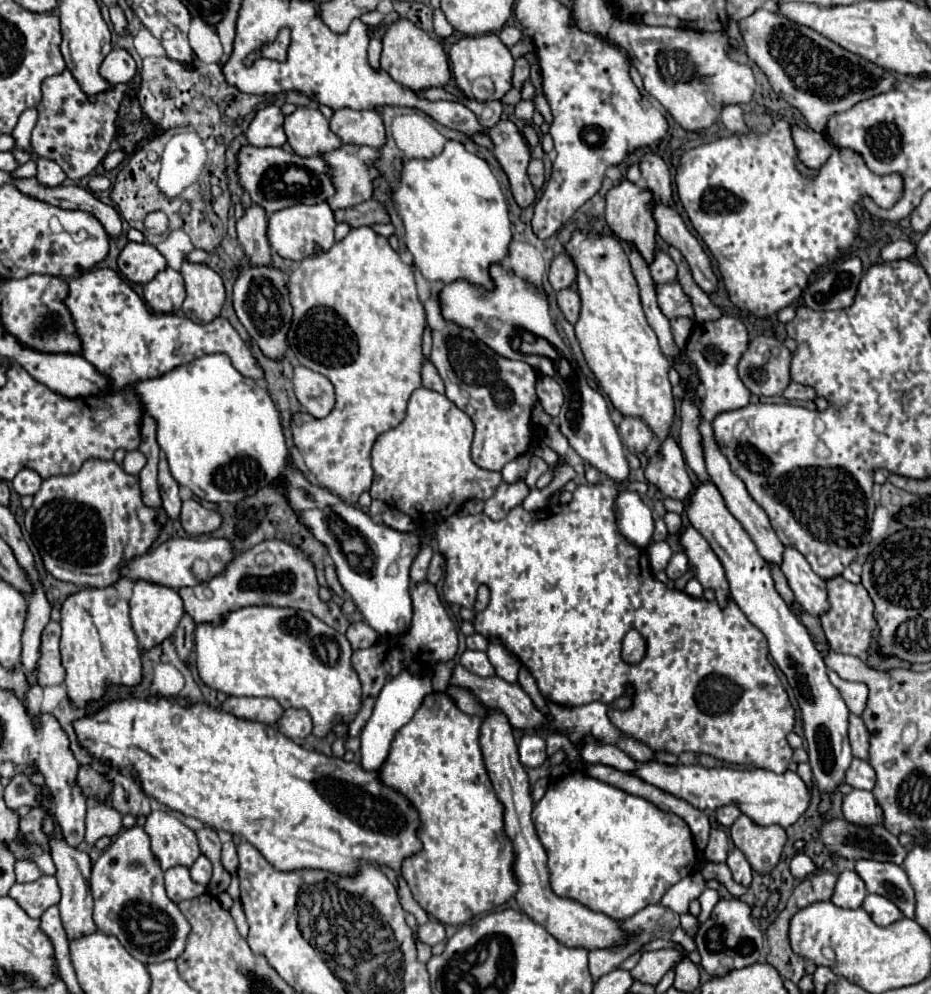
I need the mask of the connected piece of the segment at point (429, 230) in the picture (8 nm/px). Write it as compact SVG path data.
M447 140L439 156L405 160L399 184L391 196L401 220L405 222L407 250L413 254L415 266L427 280L453 282L465 278L473 284L493 288L487 270L491 262L501 262L507 256L507 246L511 242L511 222L501 186L483 158L467 152L461 142Z

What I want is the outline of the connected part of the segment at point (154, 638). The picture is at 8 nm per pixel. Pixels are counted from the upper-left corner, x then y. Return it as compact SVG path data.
M137 580L135 586L133 586L133 596L129 600L131 604L131 622L133 622L133 630L137 634L137 640L139 640L139 646L143 650L149 650L151 646L157 646L159 642L163 642L165 638L169 638L181 616L185 614L185 608L183 608L183 600L179 596L177 590L173 588L167 588L167 586L161 586L161 584L153 584L153 582L147 582L147 580Z

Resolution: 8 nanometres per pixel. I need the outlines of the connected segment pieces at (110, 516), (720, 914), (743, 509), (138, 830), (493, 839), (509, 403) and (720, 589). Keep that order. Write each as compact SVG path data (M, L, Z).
M95 458L87 460L79 472L43 480L39 492L35 494L33 506L25 512L25 528L31 534L31 540L37 546L49 574L57 580L73 582L77 586L87 584L91 588L115 586L121 580L121 568L133 558L143 556L161 532L159 522L155 522L155 510L151 510L151 506L143 506L139 478L127 474L113 460Z
M739 898L719 900L709 916L709 920L699 928L695 936L697 952L701 954L701 966L713 976L723 976L735 968L751 966L759 960L763 948L763 932L753 922L751 906Z
M703 418L699 420L699 432L703 434L703 452L705 452L705 464L707 464L707 474L711 476L713 484L719 488L729 512L741 522L741 526L747 530L747 534L751 536L751 540L755 542L759 554L767 560L767 562L775 562L775 564L781 564L781 554L783 554L783 544L779 542L775 530L771 528L769 524L769 518L767 514L763 512L763 508L747 494L747 488L743 486L743 480L731 470L727 458L723 458L723 452L719 450L719 444L715 442L715 434L711 430L711 424L709 422L703 422Z
M135 826L119 836L103 850L93 864L91 894L95 900L93 920L105 934L117 936L117 940L143 964L175 960L187 944L191 926L165 892L163 870L149 848L149 836L145 828Z
M429 694L413 720L397 732L391 752L379 770L379 780L389 788L399 790L415 806L421 818L421 826L417 830L421 852L403 860L401 874L417 904L439 922L453 926L461 926L483 912L503 906L519 890L513 874L513 842L507 838L503 824L503 804L493 790L479 750L479 726L481 718L463 714L449 696Z
M439 294L431 296L425 300L425 310L427 310L427 326L431 328L433 334L433 352L431 352L431 362L439 370L445 386L447 386L447 396L453 398L453 402L471 416L475 424L475 440L471 446L471 456L473 462L481 468L487 470L501 470L507 462L513 458L521 456L523 452L529 450L531 442L531 410L537 404L535 396L535 380L537 372L519 360L509 360L499 354L495 354L485 342L481 342L473 330L467 330L455 322L449 322L441 314L441 302Z
M687 526L679 534L679 544L683 546L689 558L689 566L695 570L695 578L701 582L701 586L715 592L719 606L727 606L731 596L729 584L725 578L723 564L711 550L709 542L693 526Z

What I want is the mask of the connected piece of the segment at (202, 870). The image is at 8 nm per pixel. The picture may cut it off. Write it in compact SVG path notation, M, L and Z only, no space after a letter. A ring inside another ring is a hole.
M199 856L189 870L191 870L191 878L193 878L197 884L209 884L209 882L211 882L213 864L211 864L211 860L209 860L207 856Z

